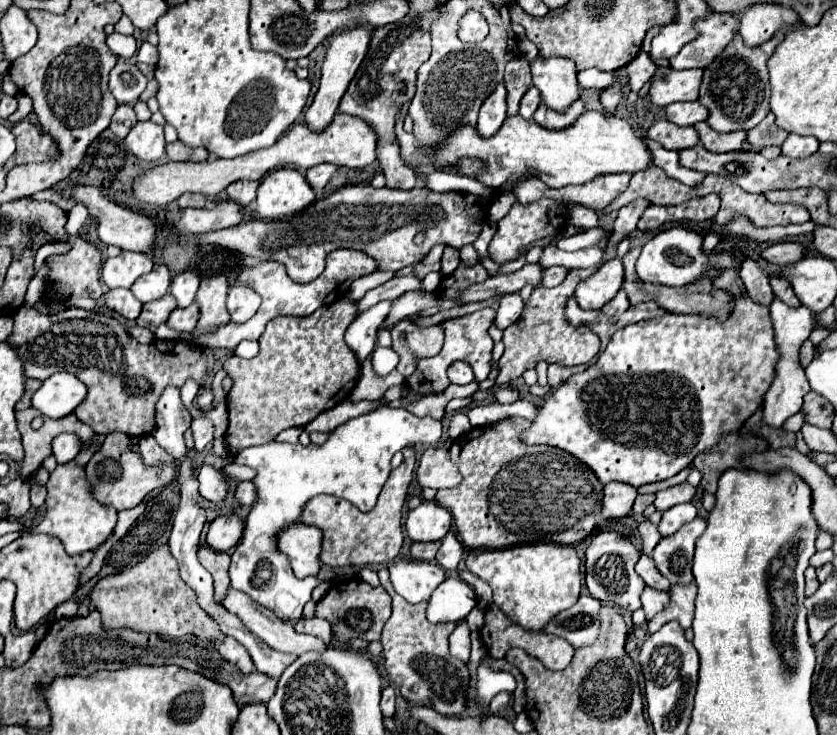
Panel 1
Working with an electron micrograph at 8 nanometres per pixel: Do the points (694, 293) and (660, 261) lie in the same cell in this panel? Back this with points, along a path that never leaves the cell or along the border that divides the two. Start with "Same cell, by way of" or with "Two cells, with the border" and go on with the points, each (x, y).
Two cells, with the border (641, 281), (643, 281), (644, 283), (648, 282), (650, 285), (681, 287), (688, 286), (689, 284), (701, 281), (704, 277), (714, 279)

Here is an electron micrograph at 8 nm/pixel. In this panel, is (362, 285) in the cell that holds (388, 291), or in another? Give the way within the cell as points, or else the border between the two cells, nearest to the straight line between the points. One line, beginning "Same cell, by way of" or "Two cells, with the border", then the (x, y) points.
Two cells, with the border (356, 303), (369, 290), (392, 280), (397, 274)

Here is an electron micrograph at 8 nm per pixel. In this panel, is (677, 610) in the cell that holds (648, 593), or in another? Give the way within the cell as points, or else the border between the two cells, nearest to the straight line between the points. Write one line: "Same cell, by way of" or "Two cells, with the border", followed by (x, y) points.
Two cells, with the border (647, 620), (668, 606), (670, 602), (669, 591)

